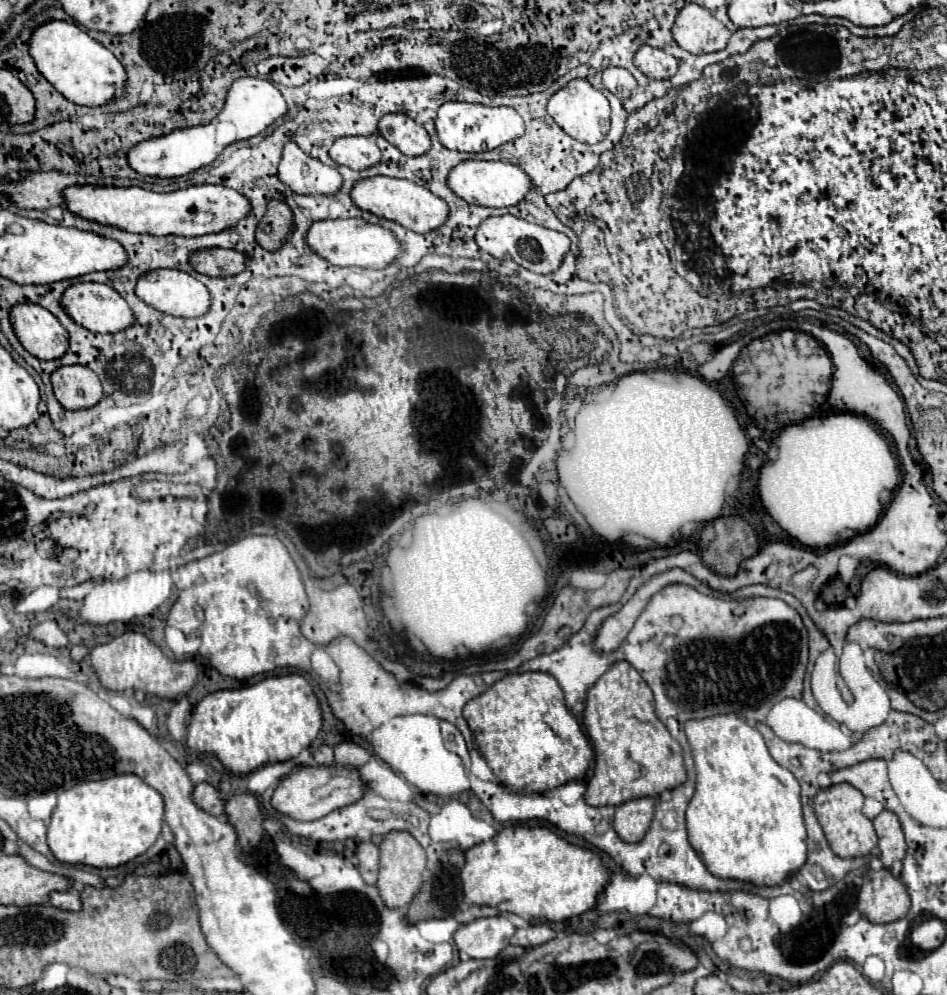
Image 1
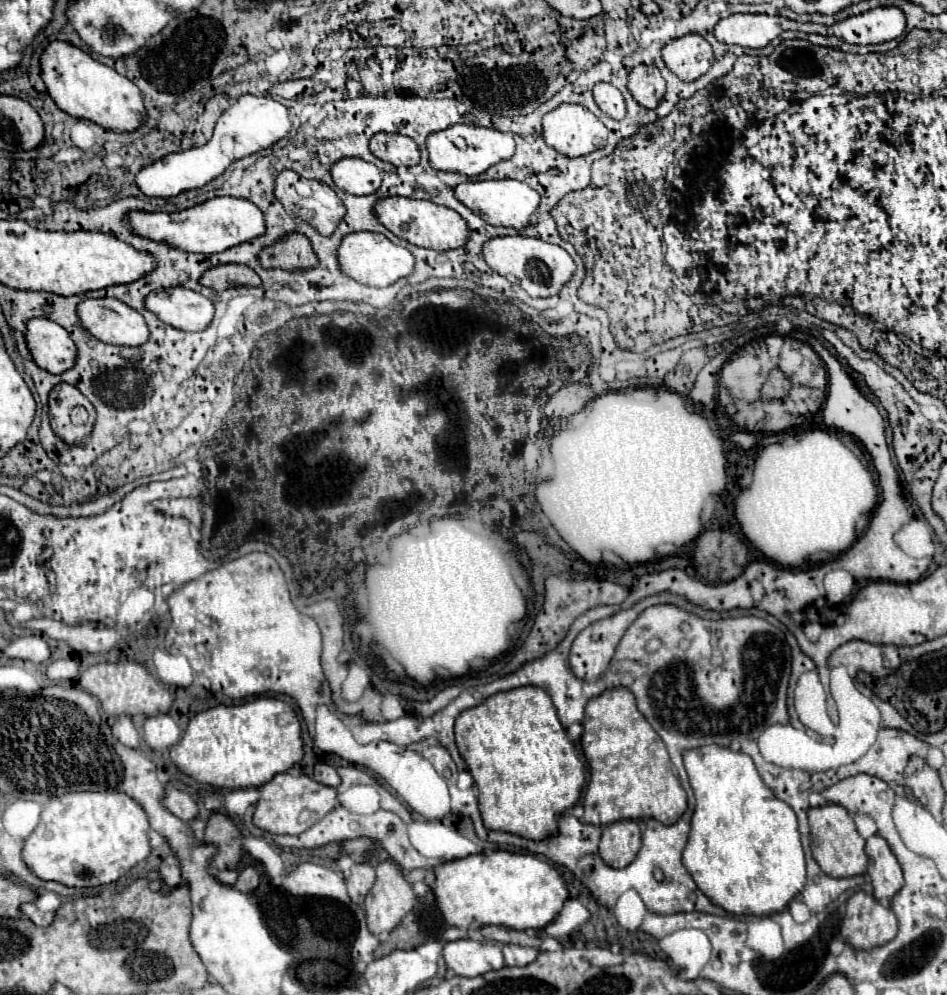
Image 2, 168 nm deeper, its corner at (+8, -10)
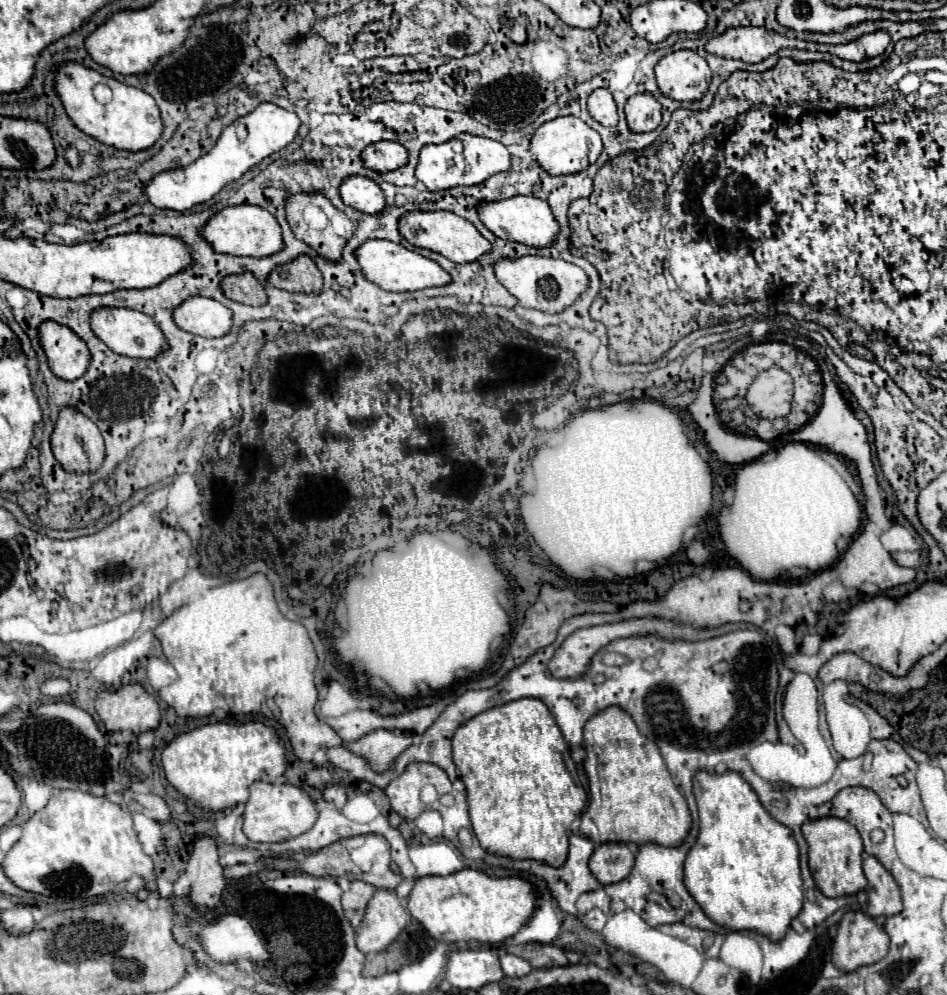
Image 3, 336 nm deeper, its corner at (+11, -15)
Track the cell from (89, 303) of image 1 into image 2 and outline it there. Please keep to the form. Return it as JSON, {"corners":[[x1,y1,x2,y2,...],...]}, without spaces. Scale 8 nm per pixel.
{"corners":[[85,299,79,303,79,319,103,343,139,347,149,339,143,315,119,299]]}

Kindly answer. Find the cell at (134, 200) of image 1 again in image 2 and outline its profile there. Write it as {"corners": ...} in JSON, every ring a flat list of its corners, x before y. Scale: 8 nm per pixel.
{"corners":[[215,197,201,205,195,205,177,213,145,213,135,211,129,217,131,227,135,227,137,235,159,239,171,243,171,247,193,251,193,253,221,253,229,247,241,245,265,233,265,219,261,209,239,197]]}

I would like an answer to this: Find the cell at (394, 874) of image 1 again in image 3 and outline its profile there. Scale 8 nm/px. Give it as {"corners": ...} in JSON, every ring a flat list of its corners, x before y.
{"corners":[[380,888,368,902,360,928,356,928,356,946,364,954,376,954,396,940,408,922,410,914,396,892]]}

